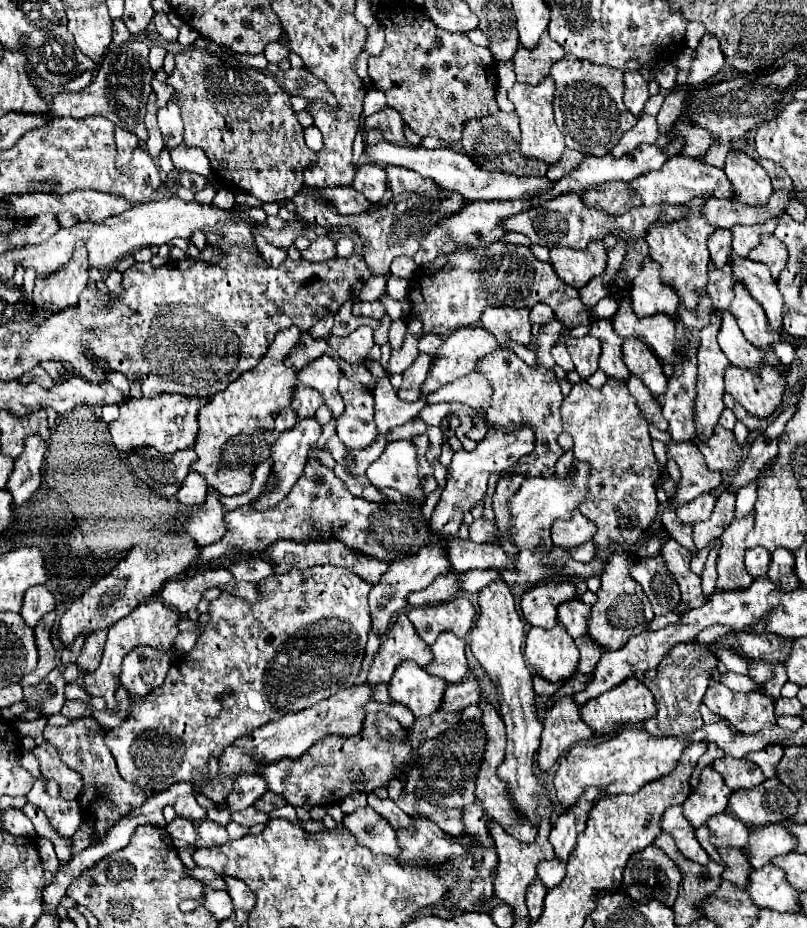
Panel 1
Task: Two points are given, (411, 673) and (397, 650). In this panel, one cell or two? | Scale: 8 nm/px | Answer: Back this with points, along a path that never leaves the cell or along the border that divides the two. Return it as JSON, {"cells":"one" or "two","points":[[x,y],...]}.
{"cells":"two","points":[[388,685],[396,668],[402,662],[411,660],[418,664],[418,666],[423,667]]}

